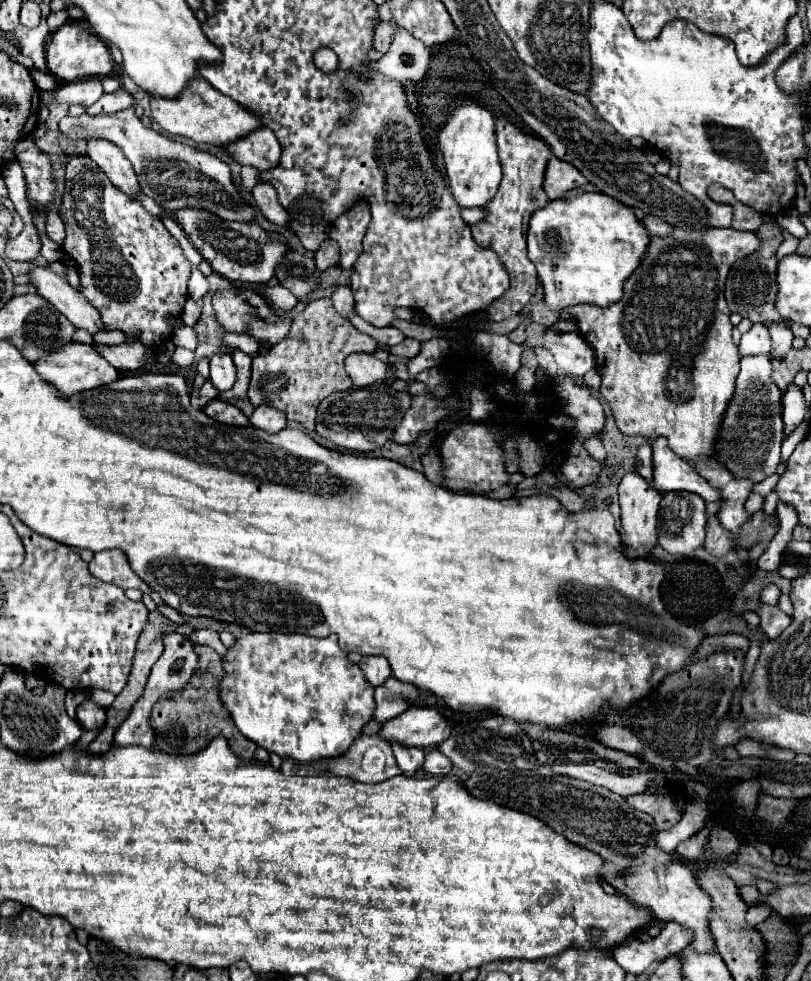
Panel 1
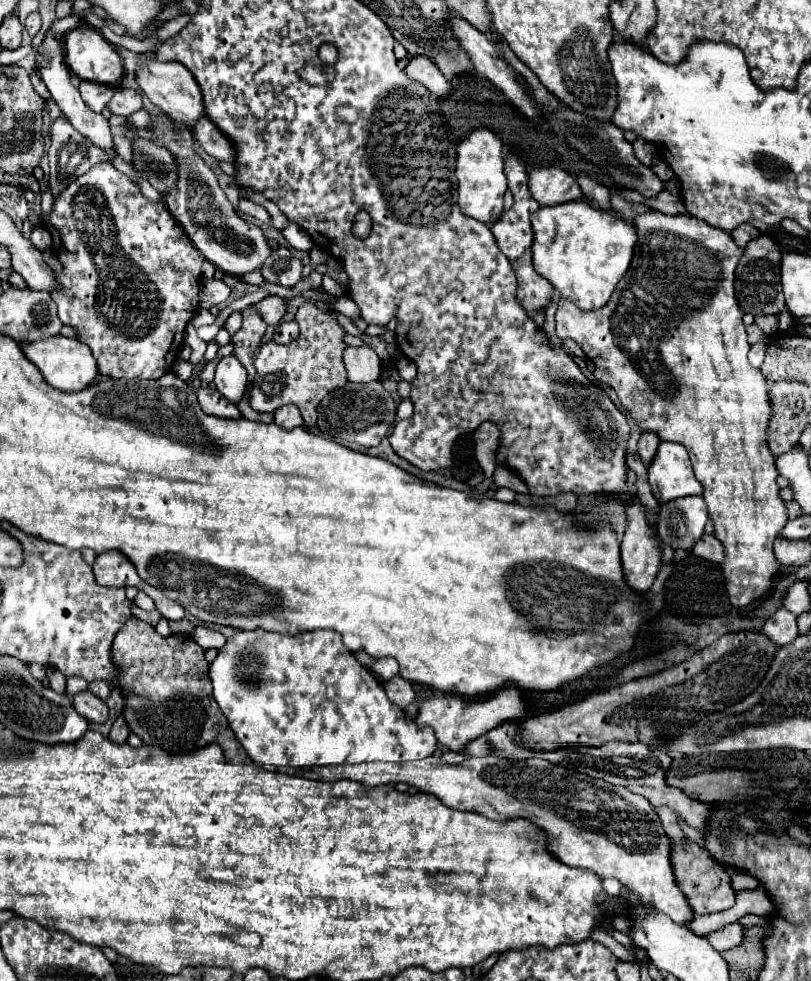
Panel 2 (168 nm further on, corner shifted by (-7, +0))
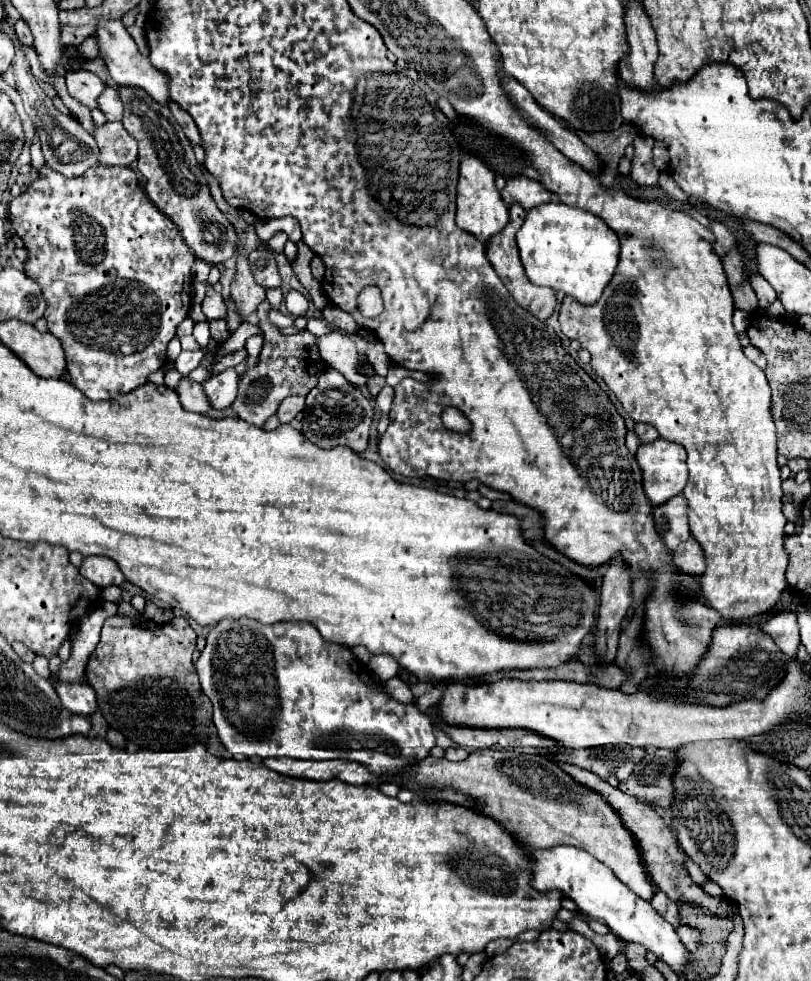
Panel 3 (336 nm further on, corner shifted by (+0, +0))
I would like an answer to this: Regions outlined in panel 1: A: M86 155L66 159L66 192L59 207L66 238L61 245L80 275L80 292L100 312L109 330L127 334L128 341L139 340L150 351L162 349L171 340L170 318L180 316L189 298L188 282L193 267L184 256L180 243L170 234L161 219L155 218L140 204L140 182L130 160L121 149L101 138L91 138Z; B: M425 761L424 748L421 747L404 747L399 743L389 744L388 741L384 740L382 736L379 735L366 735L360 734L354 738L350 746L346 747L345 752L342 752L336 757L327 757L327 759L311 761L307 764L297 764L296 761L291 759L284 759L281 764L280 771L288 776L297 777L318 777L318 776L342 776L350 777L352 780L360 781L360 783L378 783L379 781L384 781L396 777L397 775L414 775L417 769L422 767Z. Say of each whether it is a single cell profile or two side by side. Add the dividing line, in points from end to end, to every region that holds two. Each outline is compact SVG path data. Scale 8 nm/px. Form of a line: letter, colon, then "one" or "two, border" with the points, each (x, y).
A: two, border (87, 153), (87, 156), (121, 192), (137, 200)
B: two, border (391, 744), (390, 748), (393, 757), (403, 773)

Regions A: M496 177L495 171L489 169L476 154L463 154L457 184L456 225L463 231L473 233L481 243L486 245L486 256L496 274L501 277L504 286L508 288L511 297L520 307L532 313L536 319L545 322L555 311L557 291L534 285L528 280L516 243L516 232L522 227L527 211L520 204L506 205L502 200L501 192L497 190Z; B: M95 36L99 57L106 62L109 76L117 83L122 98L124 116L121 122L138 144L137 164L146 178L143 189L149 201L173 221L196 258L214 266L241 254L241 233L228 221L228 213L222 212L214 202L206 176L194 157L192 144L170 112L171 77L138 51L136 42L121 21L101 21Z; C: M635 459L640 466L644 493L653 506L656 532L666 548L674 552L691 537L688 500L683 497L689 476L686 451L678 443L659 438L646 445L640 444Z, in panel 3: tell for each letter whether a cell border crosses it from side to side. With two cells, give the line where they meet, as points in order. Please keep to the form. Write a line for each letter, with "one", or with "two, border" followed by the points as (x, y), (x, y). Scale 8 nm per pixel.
A: two, border (509, 206), (507, 222), (486, 244)
B: two, border (117, 86), (130, 85), (142, 88), (157, 103), (168, 106)
C: two, border (682, 494), (672, 496), (653, 507)

